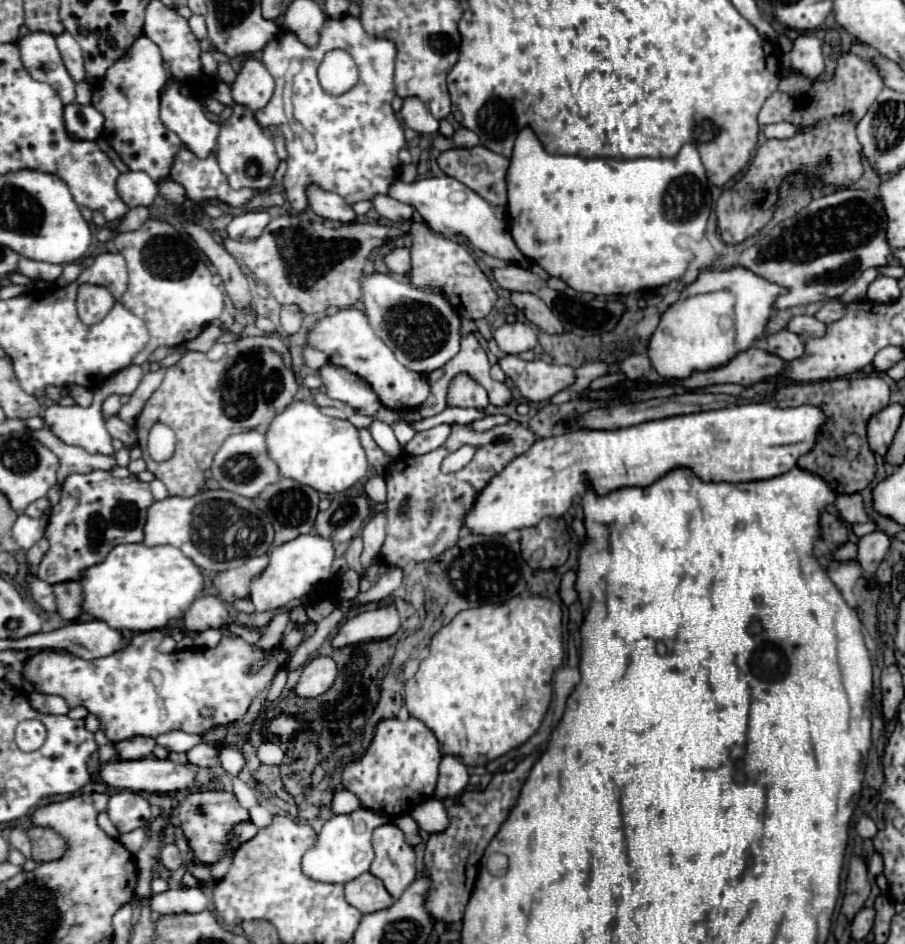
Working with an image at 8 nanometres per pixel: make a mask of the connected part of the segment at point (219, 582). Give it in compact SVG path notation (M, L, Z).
M268 554L250 558L248 562L244 562L242 566L218 572L212 580L214 588L218 590L218 598L222 602L234 602L236 598L248 598L250 594L250 578L258 572L262 572L262 568L268 564Z

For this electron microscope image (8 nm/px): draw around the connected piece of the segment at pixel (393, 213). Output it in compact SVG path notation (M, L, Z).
M376 196L372 200L374 210L392 222L410 222L414 218L414 208L408 204L402 204L390 196Z

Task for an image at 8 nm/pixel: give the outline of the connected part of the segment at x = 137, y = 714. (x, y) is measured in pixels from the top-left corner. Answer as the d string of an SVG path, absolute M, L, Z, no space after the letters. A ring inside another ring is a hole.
M160 630L138 632L122 636L128 644L112 656L84 660L70 652L42 650L24 664L26 676L42 684L44 694L58 694L66 698L68 706L86 706L98 716L110 742L130 738L134 734L152 736L168 730L182 730L188 734L208 734L216 726L228 726L242 720L252 700L268 688L276 670L286 660L286 650L260 650L240 636L222 636L216 648L182 648L170 654L156 650L160 644ZM264 660L256 672L252 666ZM200 708L212 708L212 716L202 716Z

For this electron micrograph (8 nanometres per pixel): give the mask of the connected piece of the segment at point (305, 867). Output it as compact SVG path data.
M358 808L350 814L340 814L332 816L320 830L316 844L304 854L302 858L302 872L304 876L316 880L316 882L328 882L328 884L346 884L364 872L368 872L372 860L374 860L374 850L370 844L372 830L386 824L386 816L372 814L370 810Z

